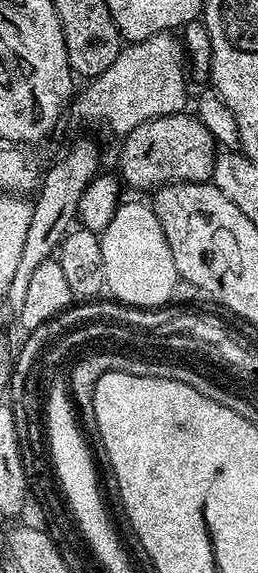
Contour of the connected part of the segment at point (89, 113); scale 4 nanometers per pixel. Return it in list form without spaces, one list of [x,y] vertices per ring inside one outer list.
[[[156,33],[154,37],[126,44],[115,59],[115,63],[111,63],[111,67],[107,67],[107,71],[103,71],[103,75],[92,78],[86,84],[89,86],[82,93],[80,90],[76,94],[71,109],[77,112],[78,119],[90,121],[93,125],[106,125],[111,132],[126,135],[144,121],[182,112],[186,108],[185,77],[187,81],[187,65],[183,60],[182,42],[177,39],[172,41],[171,38],[169,33]]]

